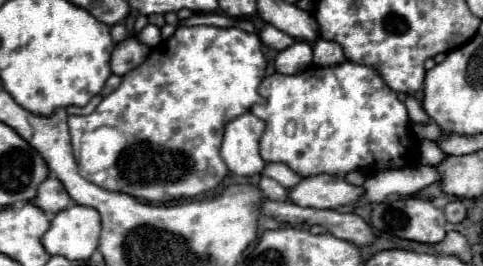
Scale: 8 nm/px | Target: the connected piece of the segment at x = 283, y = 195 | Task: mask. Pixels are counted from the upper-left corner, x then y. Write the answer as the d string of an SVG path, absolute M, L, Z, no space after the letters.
M263 176L263 178L259 180L259 186L261 186L261 190L267 194L267 198L269 198L269 200L289 202L289 198L287 198L287 190L285 190L281 184L277 184L273 178Z

